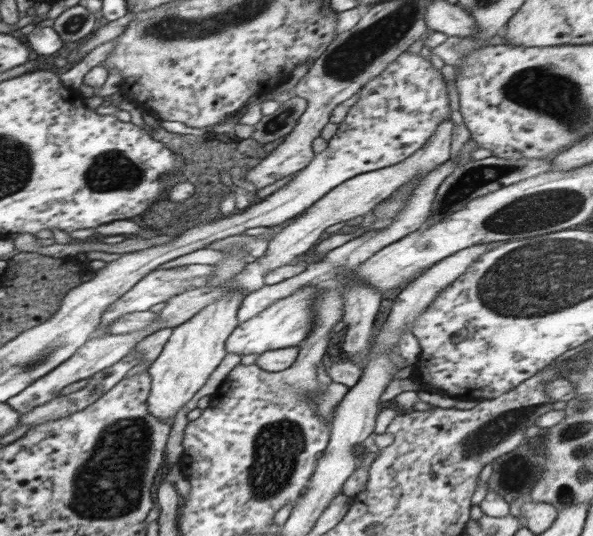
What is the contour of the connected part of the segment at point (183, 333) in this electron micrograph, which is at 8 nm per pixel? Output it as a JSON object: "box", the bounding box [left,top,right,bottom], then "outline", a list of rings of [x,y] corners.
{"box":[147,293,244,422],"outline":[[[243,293],[225,294],[224,299],[215,300],[212,304],[207,304],[203,310],[198,311],[191,319],[171,329],[169,339],[163,347],[163,352],[147,369],[149,376],[151,376],[147,409],[151,412],[151,415],[163,420],[163,422],[165,420],[174,421],[179,409],[205,385],[211,373],[215,371],[215,368],[228,353],[226,351],[226,341],[232,331],[240,324],[237,313],[244,296]]]}

